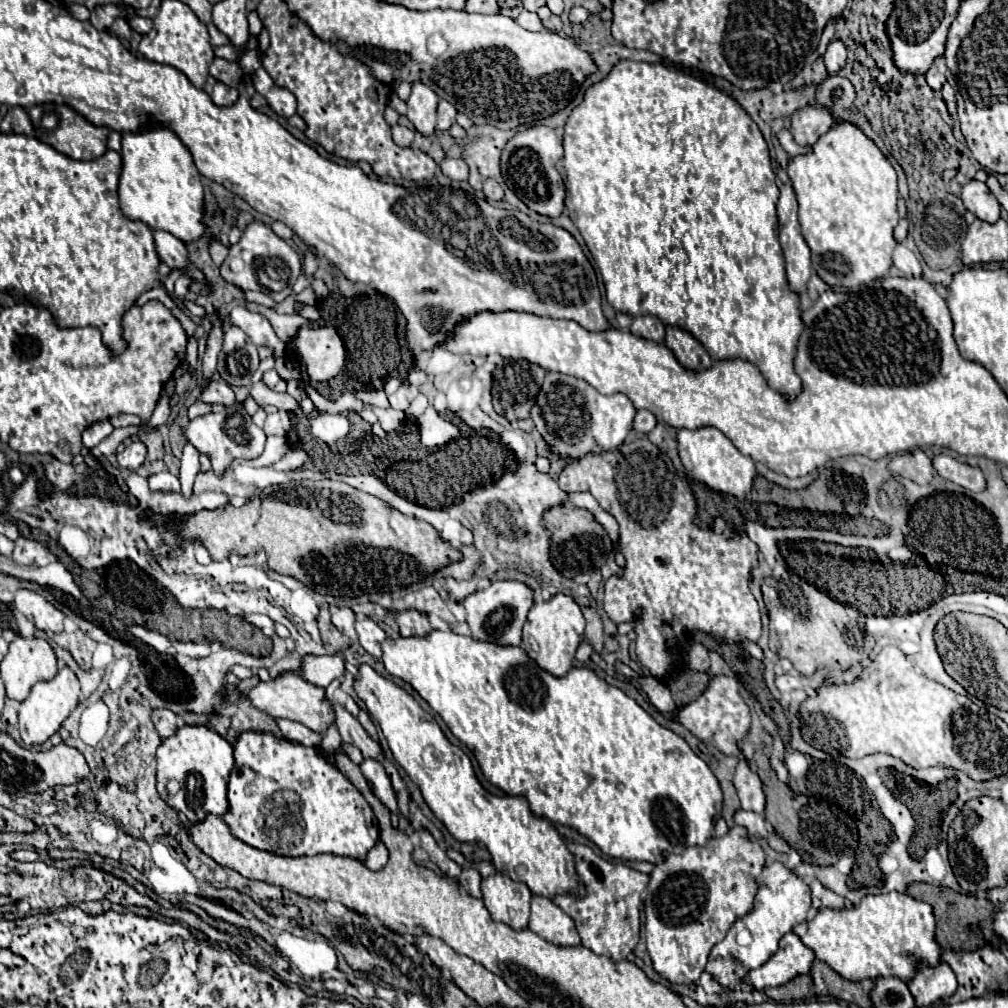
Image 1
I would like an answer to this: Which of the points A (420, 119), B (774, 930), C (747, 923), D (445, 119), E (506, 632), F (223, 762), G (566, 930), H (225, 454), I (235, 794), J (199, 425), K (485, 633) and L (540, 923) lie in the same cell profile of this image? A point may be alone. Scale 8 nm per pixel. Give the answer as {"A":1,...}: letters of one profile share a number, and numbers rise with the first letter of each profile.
{"A":1,"B":2,"C":2,"D":3,"E":4,"F":5,"G":6,"H":7,"I":8,"J":7,"K":4,"L":6}

